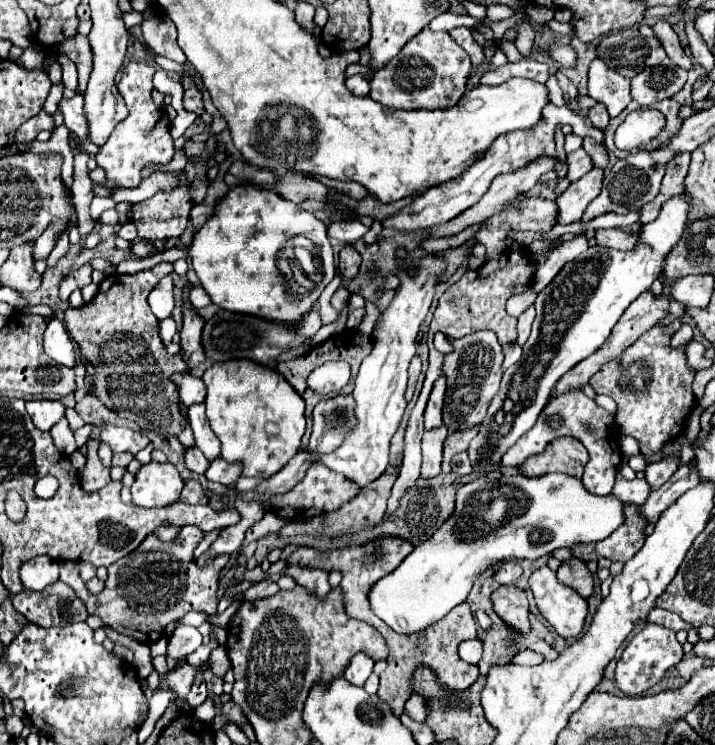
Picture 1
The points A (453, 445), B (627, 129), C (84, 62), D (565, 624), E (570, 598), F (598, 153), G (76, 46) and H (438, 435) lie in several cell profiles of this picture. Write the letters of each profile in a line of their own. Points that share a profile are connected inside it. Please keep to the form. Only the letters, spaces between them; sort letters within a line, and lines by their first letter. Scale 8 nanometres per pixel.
A
B
C G
D E
F
H

